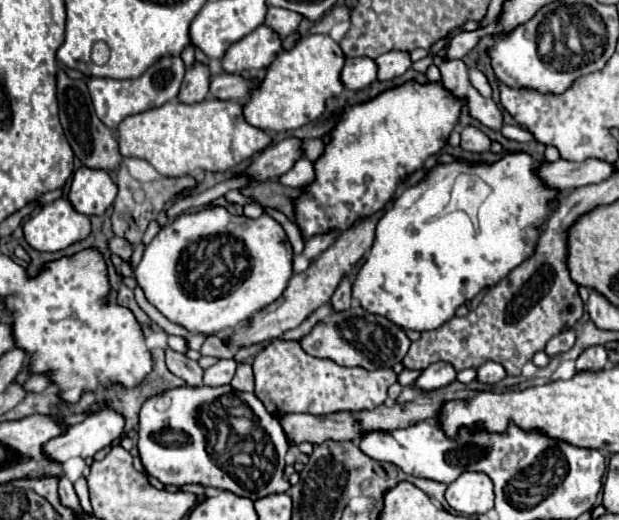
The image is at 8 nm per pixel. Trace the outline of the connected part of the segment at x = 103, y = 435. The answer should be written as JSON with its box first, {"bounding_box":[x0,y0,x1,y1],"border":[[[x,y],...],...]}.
{"bounding_box":[46,410,124,464],"border":[[[100,410],[98,414],[88,416],[76,426],[68,426],[62,436],[54,436],[46,444],[46,456],[64,464],[66,460],[80,456],[82,460],[92,458],[104,446],[110,446],[122,436],[124,418],[116,410]]]}

